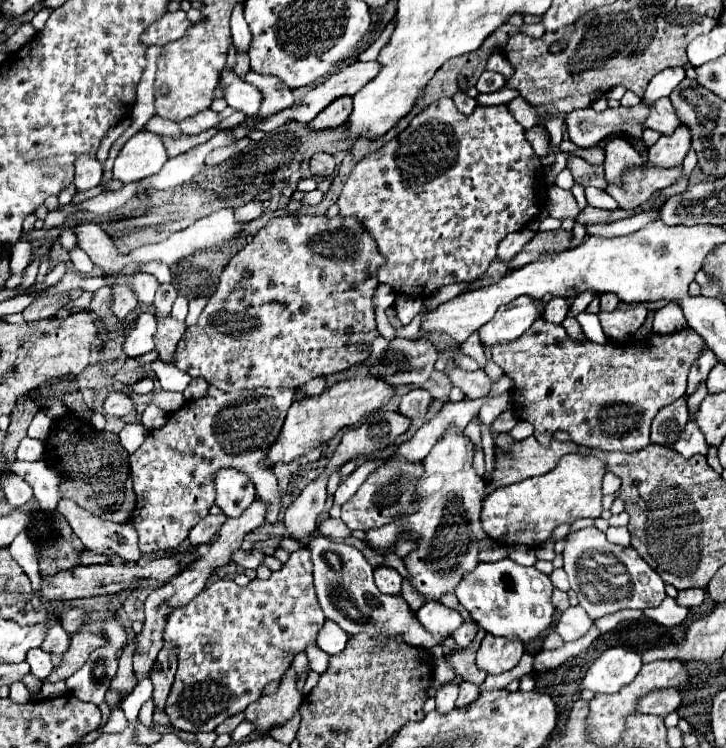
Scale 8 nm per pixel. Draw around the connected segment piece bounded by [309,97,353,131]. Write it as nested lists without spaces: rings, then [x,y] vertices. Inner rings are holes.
[[[339,97],[335,99],[335,103],[331,103],[327,109],[323,109],[311,123],[309,129],[311,131],[323,131],[323,129],[335,129],[339,125],[343,125],[353,109],[353,99],[351,97]]]

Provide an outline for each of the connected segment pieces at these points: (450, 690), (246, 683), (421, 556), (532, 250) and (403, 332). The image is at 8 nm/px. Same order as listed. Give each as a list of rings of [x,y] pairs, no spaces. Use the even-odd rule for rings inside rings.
[[[451,681],[451,683],[445,683],[439,687],[435,699],[437,699],[437,711],[439,713],[447,713],[455,707],[455,699],[457,699],[457,693],[459,693],[459,683]]]
[[[303,547],[291,553],[291,559],[271,579],[255,579],[247,587],[239,587],[229,579],[219,579],[205,587],[189,605],[177,607],[167,619],[163,633],[165,643],[179,647],[179,669],[169,693],[165,713],[171,727],[179,731],[215,731],[219,723],[247,709],[249,703],[261,697],[267,683],[279,681],[289,669],[293,657],[305,651],[309,641],[315,641],[317,631],[325,623],[325,615],[317,603],[313,587],[313,563],[309,549]]]
[[[449,427],[447,435],[443,435],[443,439],[439,439],[439,443],[423,459],[425,473],[417,483],[419,511],[399,517],[397,521],[379,529],[367,531],[369,545],[379,553],[391,549],[399,537],[399,529],[407,529],[407,533],[419,535],[419,549],[409,553],[403,561],[411,573],[411,583],[429,601],[439,601],[441,595],[453,593],[465,573],[477,567],[479,541],[487,537],[479,519],[485,479],[479,477],[473,469],[473,451],[473,441],[457,427]]]
[[[559,229],[559,231],[539,231],[535,237],[509,261],[509,271],[515,271],[519,267],[525,267],[527,263],[533,263],[539,259],[539,255],[547,255],[547,251],[565,251],[571,243],[571,231]]]
[[[423,306],[421,310],[409,325],[397,329],[397,337],[405,337],[405,339],[417,339],[419,337],[419,323],[421,323],[422,318],[426,318],[425,314],[431,309]]]

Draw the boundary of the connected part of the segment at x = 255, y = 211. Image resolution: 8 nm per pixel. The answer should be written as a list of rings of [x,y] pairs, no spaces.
[[[251,201],[251,203],[235,209],[235,219],[243,219],[243,223],[249,223],[249,221],[257,219],[261,213],[263,213],[261,201]]]

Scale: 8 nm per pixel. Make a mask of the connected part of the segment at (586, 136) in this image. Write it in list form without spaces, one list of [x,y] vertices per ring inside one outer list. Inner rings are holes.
[[[639,103],[635,107],[617,107],[603,113],[587,109],[575,109],[565,115],[565,125],[569,129],[569,139],[577,147],[593,147],[607,135],[625,135],[639,139],[643,133],[643,121],[649,115],[649,107]]]

